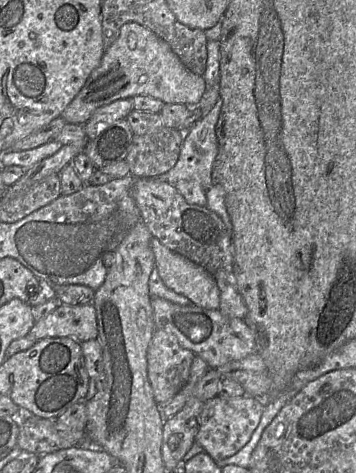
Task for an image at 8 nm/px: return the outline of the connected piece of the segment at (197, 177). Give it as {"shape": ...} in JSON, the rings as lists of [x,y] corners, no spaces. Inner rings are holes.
{"shape":[[[218,97],[211,110],[209,110],[188,130],[184,132],[180,155],[174,167],[164,174],[148,178],[156,178],[160,181],[168,182],[170,184],[175,184],[180,180],[197,182],[206,194],[206,207],[219,215],[219,217],[224,222],[225,227],[232,235],[233,224],[226,209],[224,190],[220,185],[214,184],[211,177],[212,166],[218,151],[218,141],[215,128],[220,115],[222,104],[222,99]]]}

